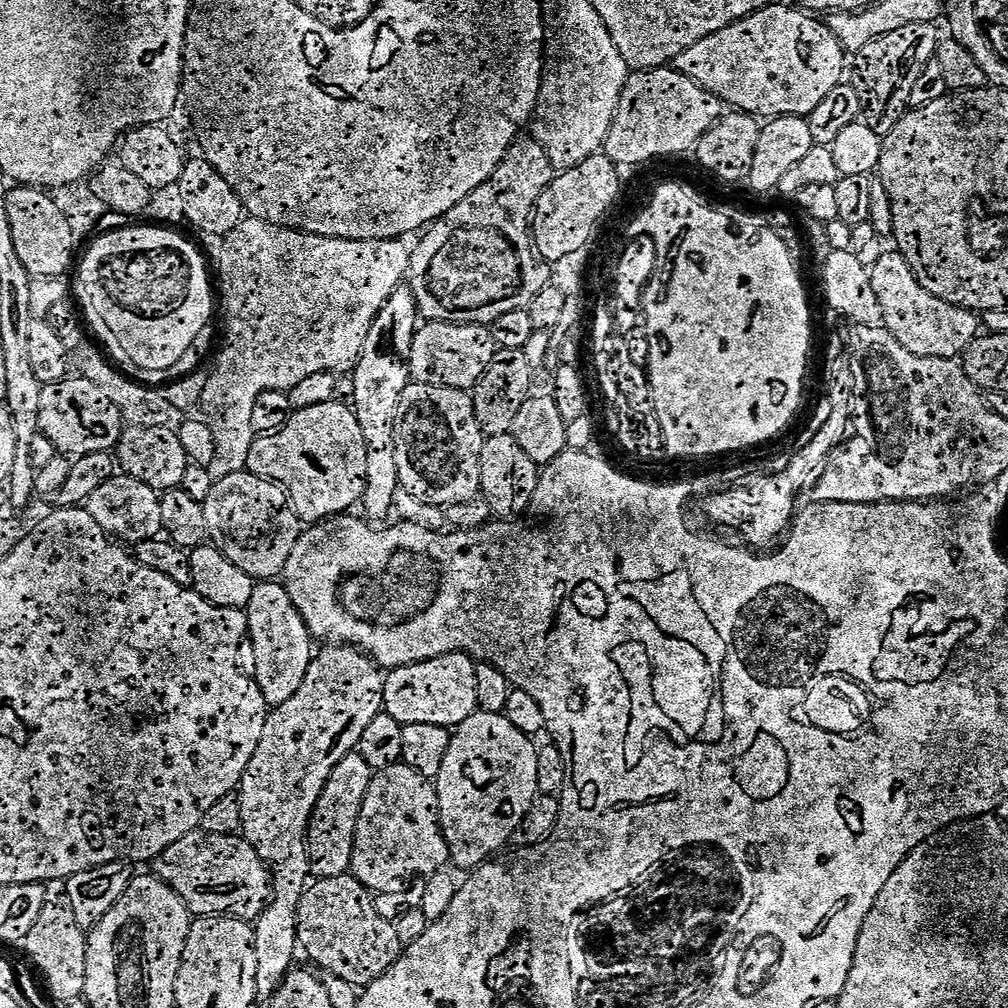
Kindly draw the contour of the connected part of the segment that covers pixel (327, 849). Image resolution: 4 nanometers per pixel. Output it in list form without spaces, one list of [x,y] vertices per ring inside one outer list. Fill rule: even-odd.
[[[358,754],[342,758],[342,762],[334,766],[334,774],[330,774],[308,823],[308,861],[316,880],[349,875],[358,818],[373,775],[374,769]]]

